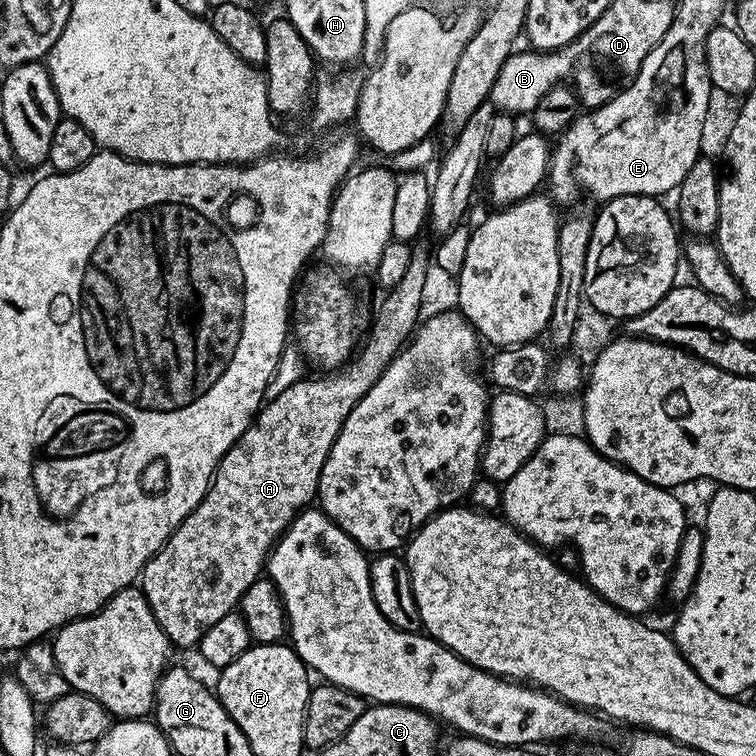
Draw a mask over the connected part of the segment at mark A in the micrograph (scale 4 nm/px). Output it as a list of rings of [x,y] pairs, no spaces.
[[[419,244],[412,249],[412,261],[402,282],[391,288],[385,295],[388,297],[381,302],[372,320],[372,329],[364,340],[364,349],[356,357],[353,355],[342,370],[333,374],[320,374],[324,376],[317,380],[298,380],[278,397],[267,401],[242,438],[238,438],[238,442],[234,442],[234,446],[230,446],[230,450],[221,458],[216,475],[212,478],[212,486],[202,502],[198,502],[194,511],[174,530],[172,537],[149,558],[138,584],[158,626],[162,626],[175,647],[176,644],[180,648],[199,645],[202,634],[206,634],[206,630],[210,630],[218,618],[239,605],[242,594],[246,594],[255,580],[261,579],[273,543],[279,540],[297,512],[304,511],[317,499],[322,466],[350,410],[364,397],[366,390],[378,382],[386,366],[409,343],[412,333],[421,323],[419,302],[430,265],[430,248],[428,250],[426,245]]]

